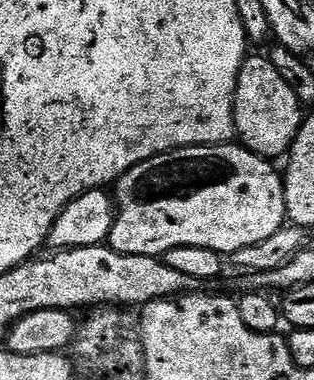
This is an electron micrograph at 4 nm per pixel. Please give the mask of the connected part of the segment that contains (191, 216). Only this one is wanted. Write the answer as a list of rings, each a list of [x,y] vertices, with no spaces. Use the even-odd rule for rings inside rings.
[[[227,143],[225,145],[189,145],[183,149],[174,149],[171,153],[159,153],[151,161],[140,163],[132,167],[116,182],[112,189],[112,196],[116,202],[114,214],[114,226],[108,238],[110,248],[124,255],[144,255],[145,257],[162,257],[168,251],[176,247],[208,247],[212,251],[223,255],[232,255],[244,247],[252,247],[263,239],[276,235],[287,224],[286,215],[286,186],[281,172],[273,169],[267,158],[256,155],[251,149],[243,147],[238,143]]]

